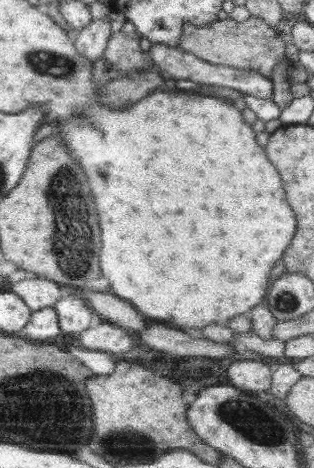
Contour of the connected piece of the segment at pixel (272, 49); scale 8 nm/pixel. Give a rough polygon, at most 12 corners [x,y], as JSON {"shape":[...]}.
{"shape":[[261,18],[183,23],[176,47],[270,79],[284,42]]}

